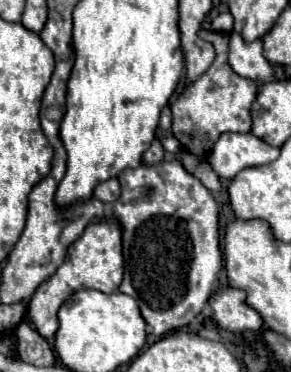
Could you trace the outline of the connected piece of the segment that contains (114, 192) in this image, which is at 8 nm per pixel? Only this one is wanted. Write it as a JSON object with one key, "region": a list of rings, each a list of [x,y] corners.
{"region":[[[116,177],[102,181],[94,187],[94,195],[102,201],[102,203],[114,203],[120,197],[120,183]]]}

